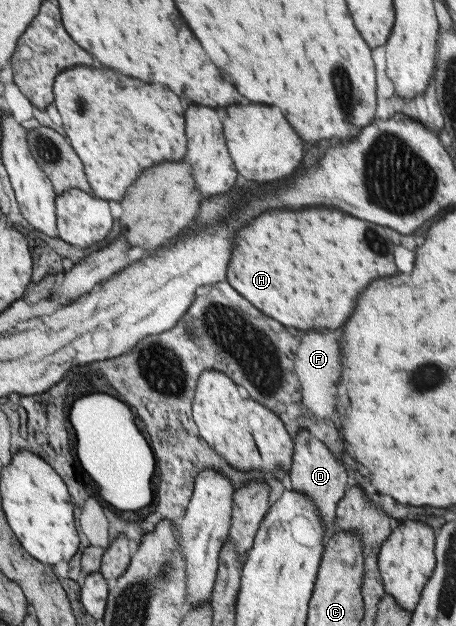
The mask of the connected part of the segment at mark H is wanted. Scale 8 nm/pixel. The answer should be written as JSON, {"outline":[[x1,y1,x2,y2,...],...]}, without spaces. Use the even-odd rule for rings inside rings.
{"outline":[[315,207,315,209,299,209,299,211,267,211,261,213,261,217,257,217,257,221,253,221,253,225,245,225,245,229,241,229,241,233,237,233,237,241,233,241,233,261,229,261,229,277,225,280,243,299,247,299,253,307,257,307,263,315,279,321,281,325,287,327,295,327,295,329,337,329,345,323,345,319,351,315,355,301,359,297,359,293,377,277,385,277,385,275,393,275,395,263,393,263,393,247,397,245,399,235,393,229,387,227,377,227,369,221,361,221,355,219,351,215,345,215,337,209,327,209,327,207]]}

